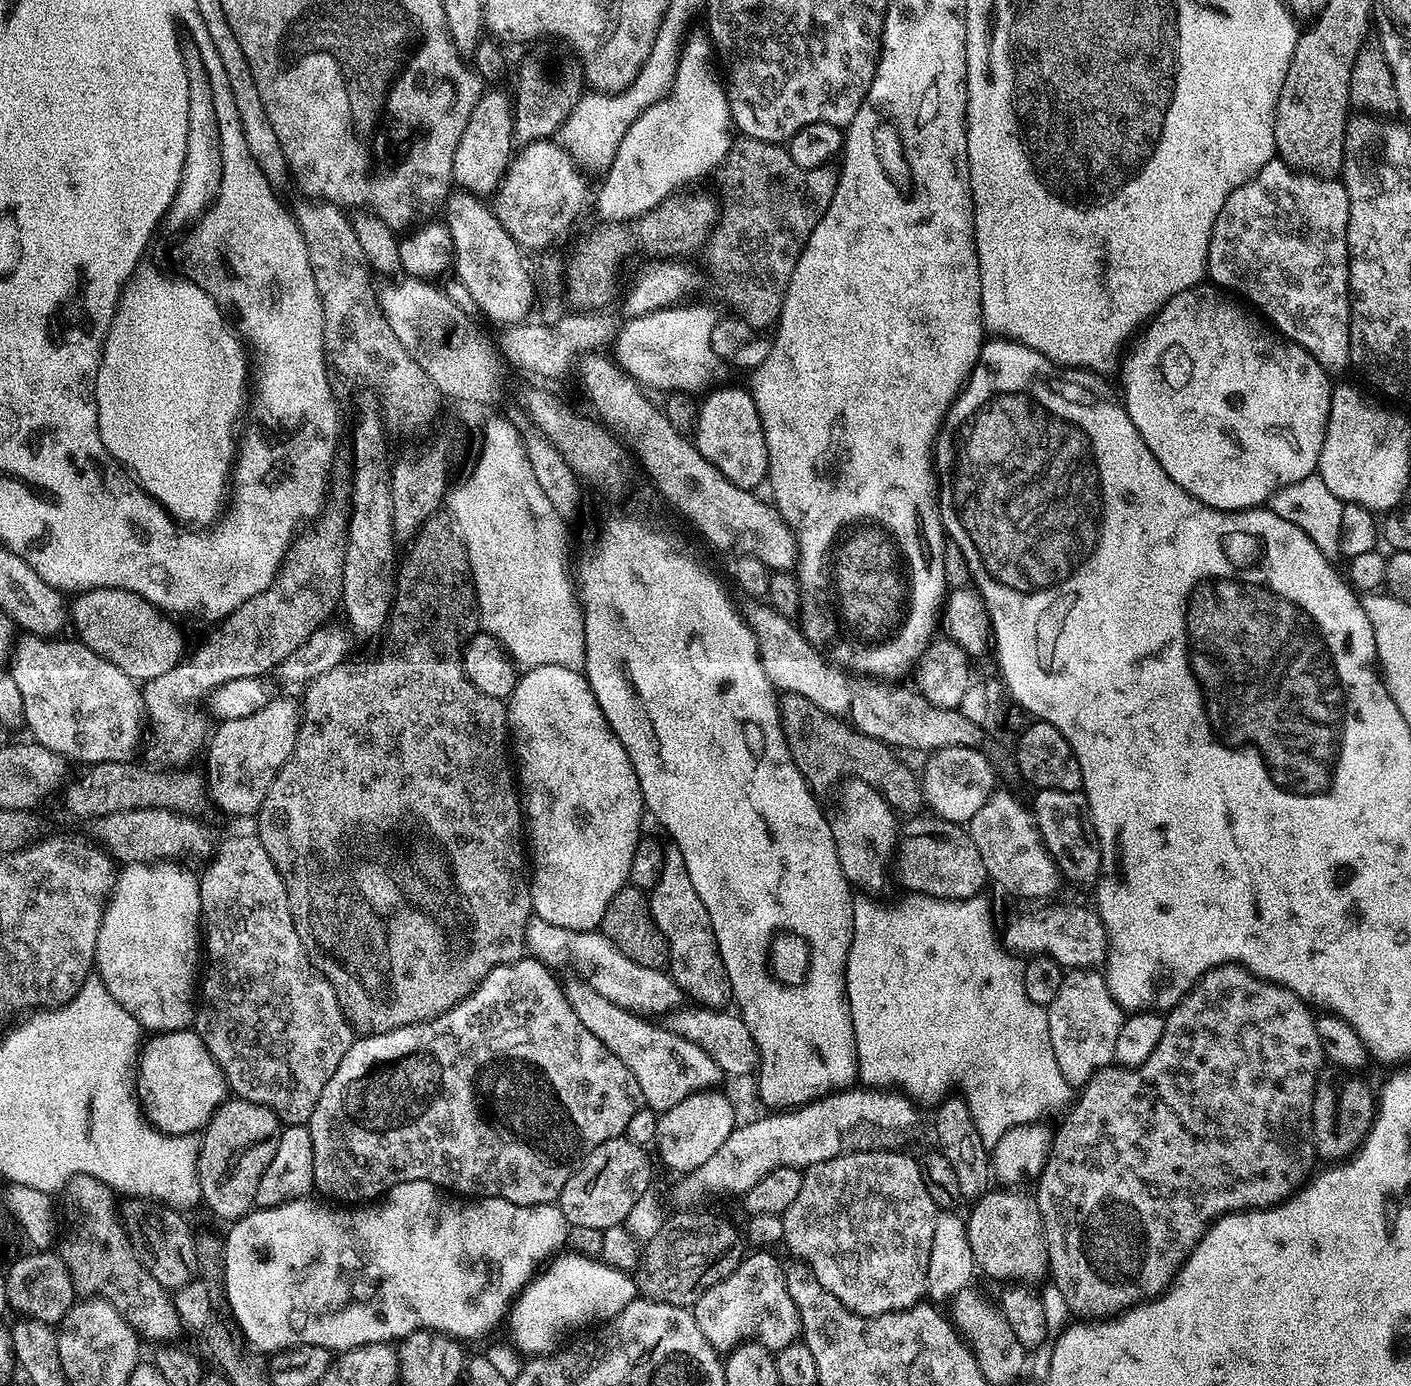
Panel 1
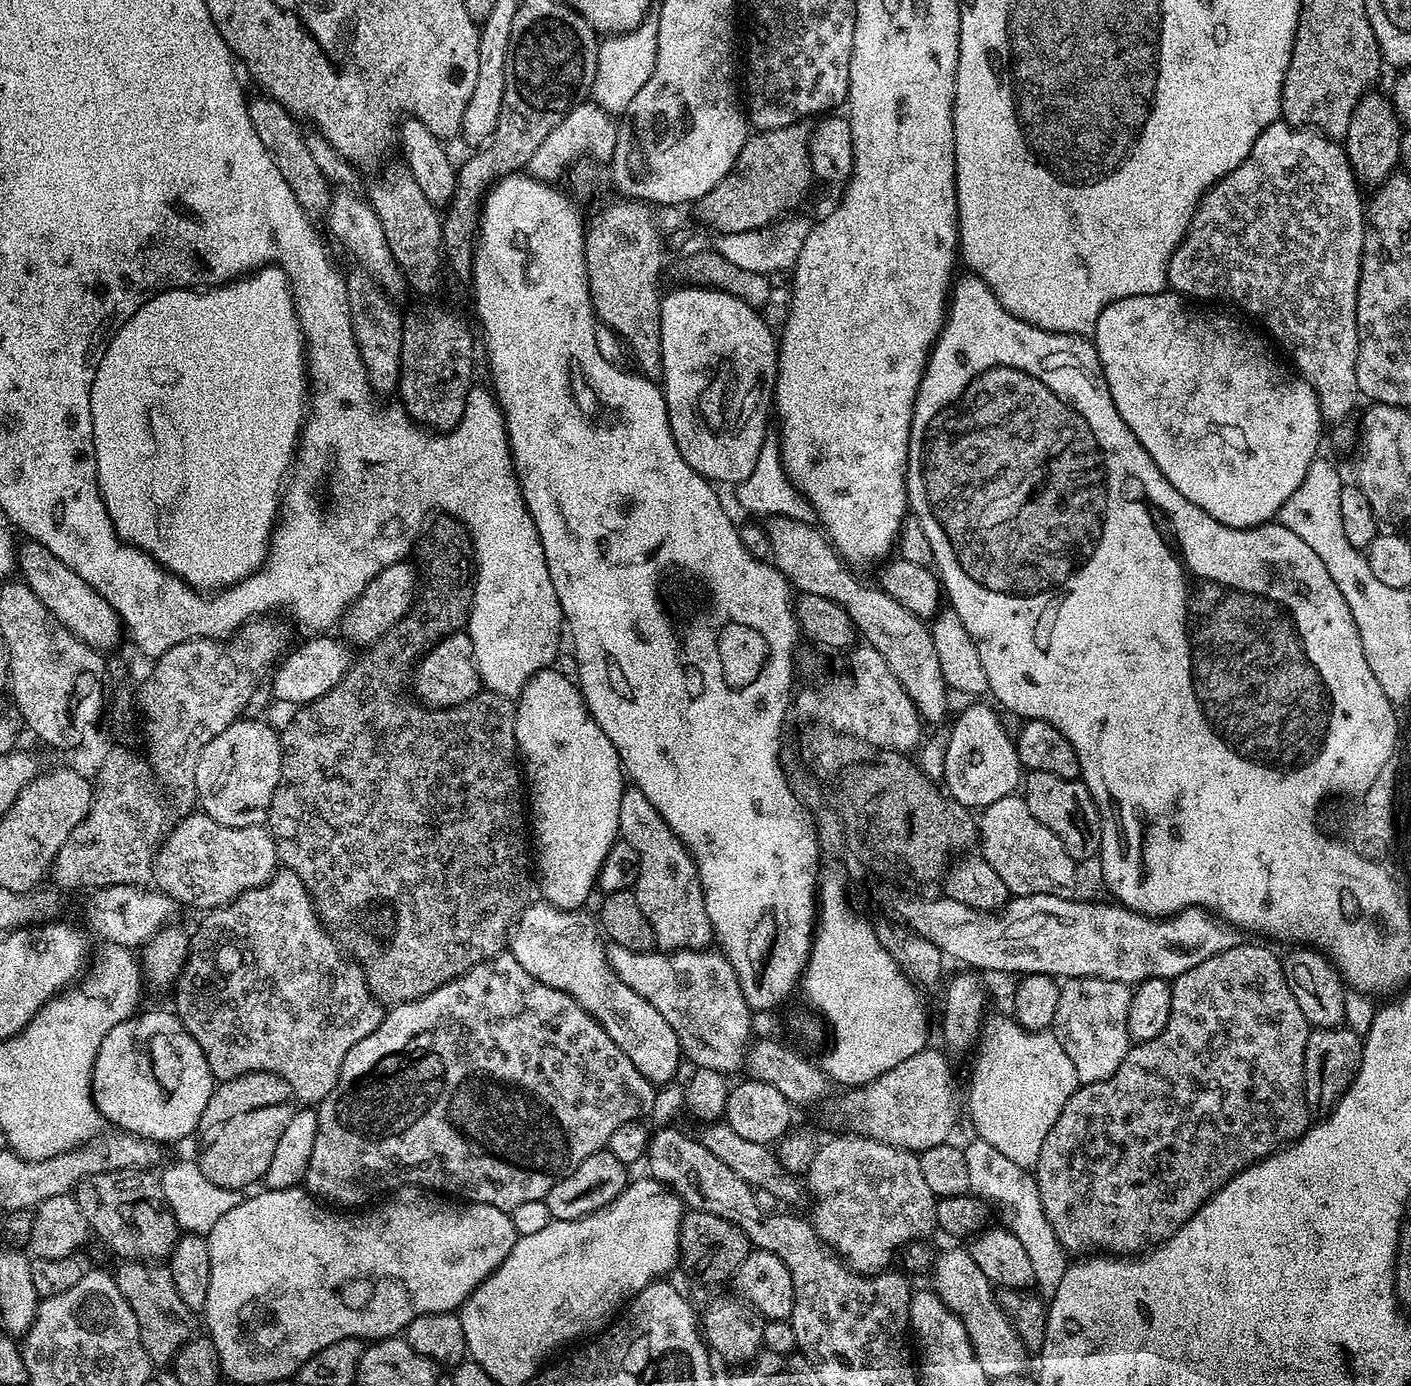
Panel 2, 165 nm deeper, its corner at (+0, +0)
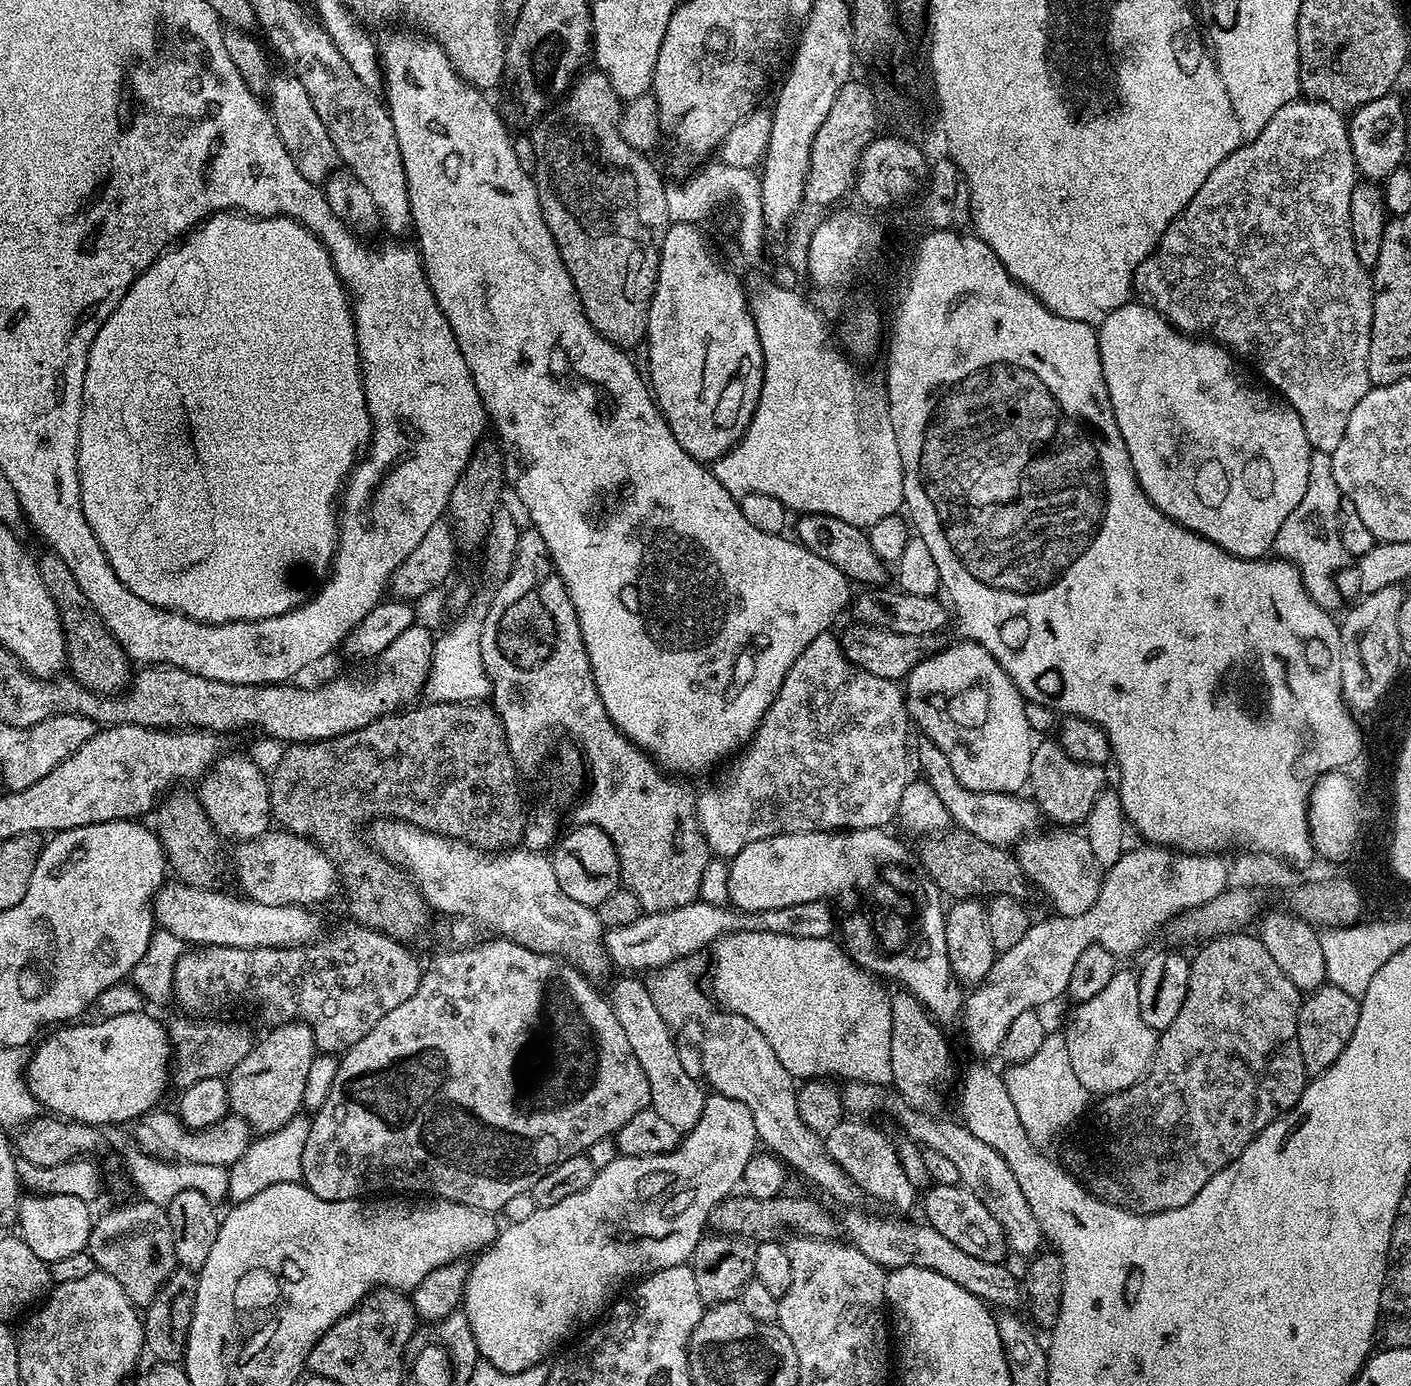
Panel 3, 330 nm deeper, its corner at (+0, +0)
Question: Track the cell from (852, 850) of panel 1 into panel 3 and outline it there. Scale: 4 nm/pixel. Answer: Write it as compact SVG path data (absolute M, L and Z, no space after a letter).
M896 990L892 997L892 1029L890 1030L890 1068L892 1084L914 1110L931 1114L940 1110L940 1083L952 1068L945 1029L933 1020L924 1004L912 992Z

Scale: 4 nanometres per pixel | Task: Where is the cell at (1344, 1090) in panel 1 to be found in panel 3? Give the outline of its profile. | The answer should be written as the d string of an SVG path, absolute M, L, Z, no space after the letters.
M1325 982L1320 988L1307 993L1300 1001L1298 1010L1298 1050L1302 1050L1305 1073L1325 1072L1346 1048L1354 1026L1358 1026L1360 1002L1338 986Z

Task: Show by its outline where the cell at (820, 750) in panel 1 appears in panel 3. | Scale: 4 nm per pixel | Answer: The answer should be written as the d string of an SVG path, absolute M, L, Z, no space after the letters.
M963 830L949 831L939 838L929 839L925 844L928 845L920 856L921 862L924 863L923 871L927 879L931 880L945 897L991 898L1010 895L1023 901L1024 895L1030 891L1022 866L1007 847L984 842L982 838Z

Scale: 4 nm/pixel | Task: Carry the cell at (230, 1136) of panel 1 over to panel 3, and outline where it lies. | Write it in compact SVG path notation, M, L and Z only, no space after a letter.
M303 1022L282 1024L271 1029L264 1041L257 1043L246 1058L228 1073L228 1106L235 1115L252 1127L253 1133L267 1134L286 1126L301 1111L306 1094L306 1077L310 1074L310 1062L318 1055L314 1034Z

